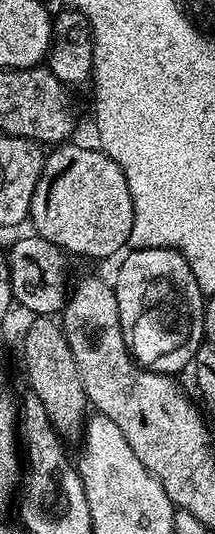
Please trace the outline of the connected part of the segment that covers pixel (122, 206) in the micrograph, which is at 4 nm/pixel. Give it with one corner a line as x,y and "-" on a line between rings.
58,145
50,149
53,151
45,154
45,167
41,169
35,192
31,196
28,221
33,222
34,228
37,229
34,231
40,237
61,247
66,255
78,254
81,258
109,258
117,253
120,255
126,249
133,219
133,205
127,180
119,164
115,164
115,160
111,160
104,150
69,145

